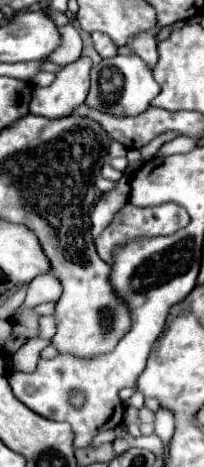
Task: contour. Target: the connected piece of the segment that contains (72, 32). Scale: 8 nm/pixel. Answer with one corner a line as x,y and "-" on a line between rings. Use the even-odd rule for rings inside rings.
73,25
61,27
59,31
61,31
61,37
63,37
61,47
59,47
59,51
53,51
49,55
49,61
63,67
63,65
79,59
79,55
81,55
81,37
79,37
79,31

